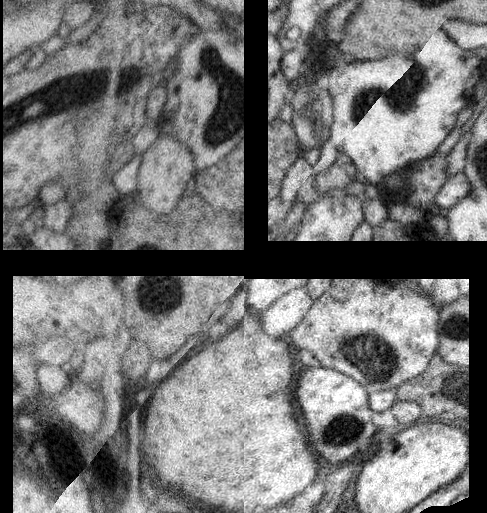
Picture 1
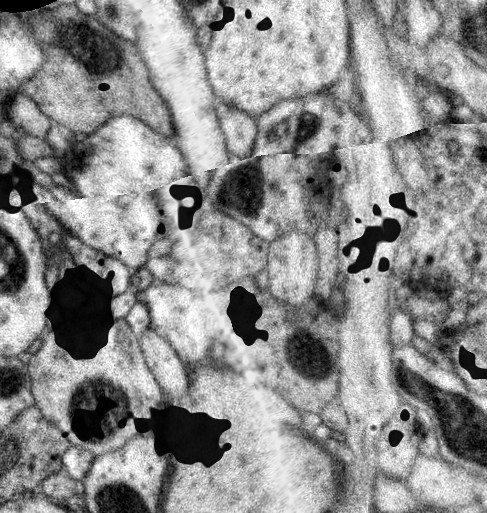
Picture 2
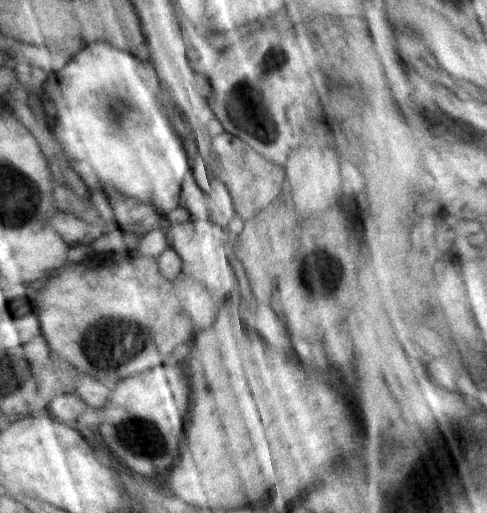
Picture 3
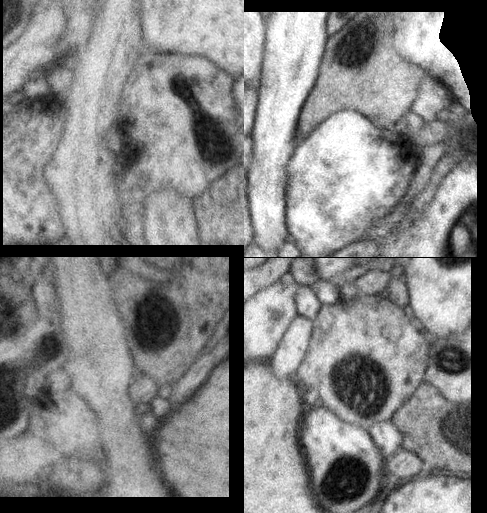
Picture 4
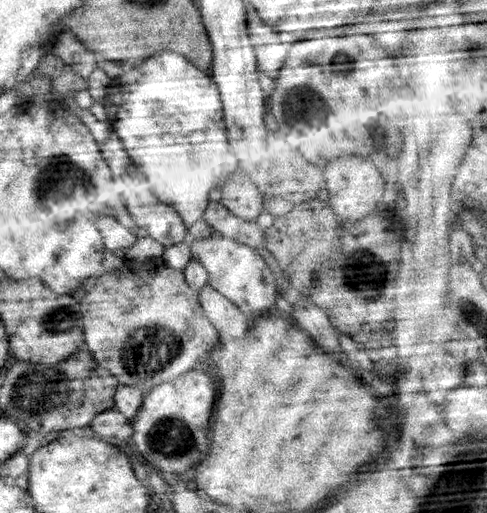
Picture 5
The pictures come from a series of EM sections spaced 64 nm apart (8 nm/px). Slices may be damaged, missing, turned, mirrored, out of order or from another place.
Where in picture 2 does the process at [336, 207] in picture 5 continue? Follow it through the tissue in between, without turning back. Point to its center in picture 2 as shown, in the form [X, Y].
[291, 264]

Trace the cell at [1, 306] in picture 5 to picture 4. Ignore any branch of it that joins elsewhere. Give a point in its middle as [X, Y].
[466, 368]

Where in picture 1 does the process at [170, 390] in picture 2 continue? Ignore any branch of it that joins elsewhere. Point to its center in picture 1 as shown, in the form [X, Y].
[291, 309]

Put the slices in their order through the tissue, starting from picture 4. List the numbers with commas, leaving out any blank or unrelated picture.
4, 2, 5, 3, 1

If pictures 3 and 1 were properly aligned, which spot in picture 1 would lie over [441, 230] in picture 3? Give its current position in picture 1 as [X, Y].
[36, 220]

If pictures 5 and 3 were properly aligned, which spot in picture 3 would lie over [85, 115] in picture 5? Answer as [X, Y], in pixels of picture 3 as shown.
[24, 114]

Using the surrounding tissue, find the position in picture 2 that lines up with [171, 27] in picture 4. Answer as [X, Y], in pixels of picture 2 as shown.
[313, 68]

